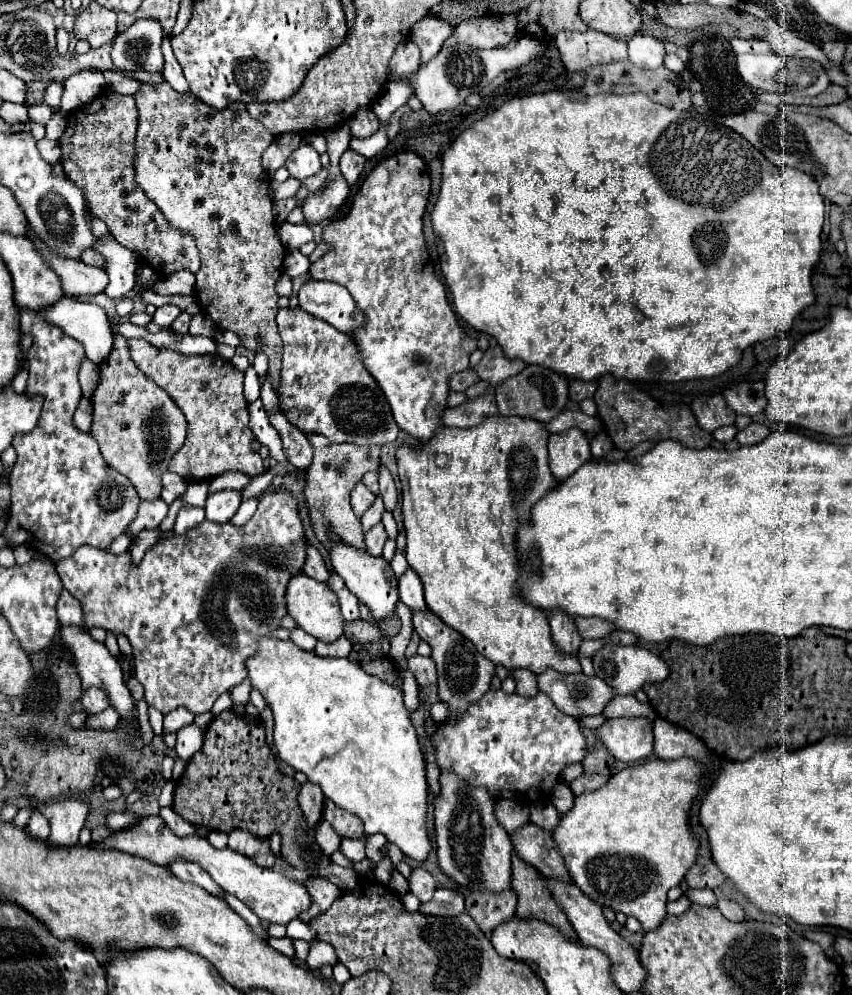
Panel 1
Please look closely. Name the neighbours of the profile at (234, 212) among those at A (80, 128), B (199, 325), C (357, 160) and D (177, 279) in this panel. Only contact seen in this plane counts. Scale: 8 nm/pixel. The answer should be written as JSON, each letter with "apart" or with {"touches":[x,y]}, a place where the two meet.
{"A":{"touches":[151,199]},"B":{"touches":[210,319]},"C":"apart","D":{"touches":[194,284]}}

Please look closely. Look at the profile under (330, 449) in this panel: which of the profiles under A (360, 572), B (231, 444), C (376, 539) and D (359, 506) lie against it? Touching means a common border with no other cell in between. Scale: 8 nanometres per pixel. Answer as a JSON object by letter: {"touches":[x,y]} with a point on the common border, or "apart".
{"A":{"touches":[345,544]},"B":"apart","C":{"touches":[364,541]},"D":{"touches":[349,501]}}

